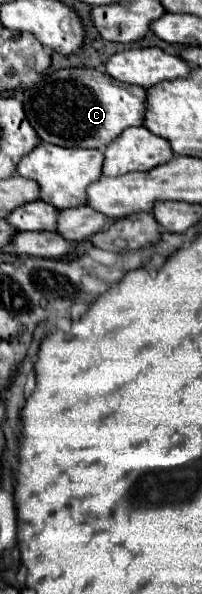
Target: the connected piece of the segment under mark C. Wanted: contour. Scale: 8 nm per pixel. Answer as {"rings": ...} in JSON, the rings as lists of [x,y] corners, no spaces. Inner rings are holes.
{"rings":[[[60,69],[22,89],[24,113],[36,135],[60,147],[104,149],[124,129],[140,127],[146,107],[146,91],[138,85],[116,83],[100,71]]]}

